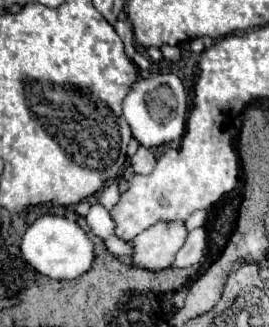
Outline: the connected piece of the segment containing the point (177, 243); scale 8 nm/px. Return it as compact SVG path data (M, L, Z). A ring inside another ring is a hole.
M157 223L137 235L133 245L133 265L147 271L163 271L173 265L177 251L187 239L183 223Z

